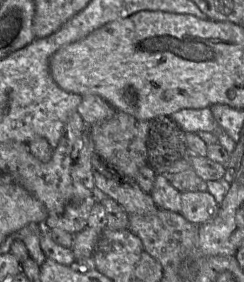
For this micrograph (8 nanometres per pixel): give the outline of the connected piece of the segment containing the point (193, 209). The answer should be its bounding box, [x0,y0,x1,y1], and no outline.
[180,192,219,226]

